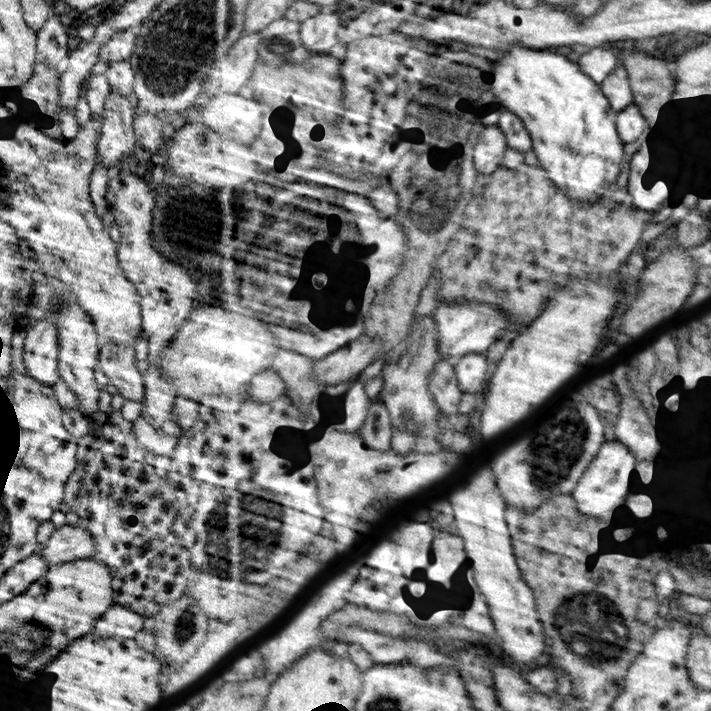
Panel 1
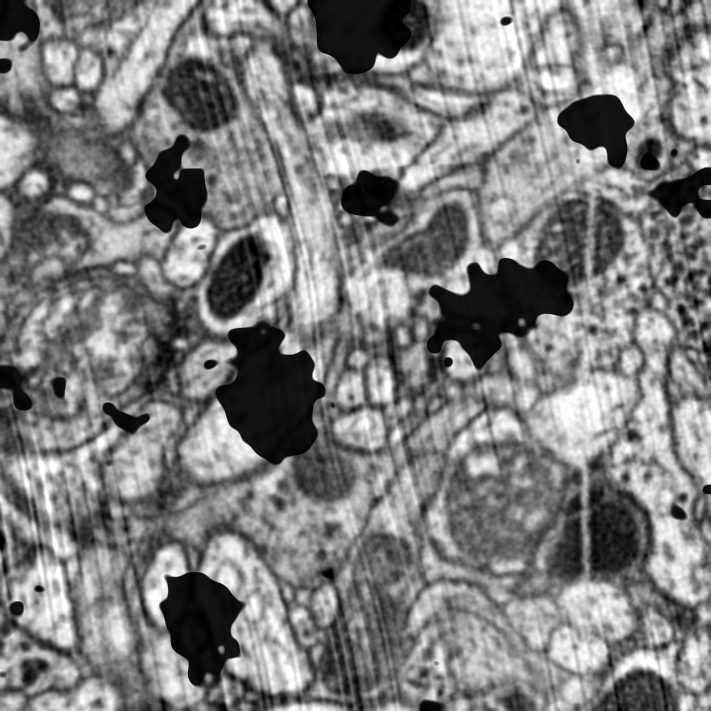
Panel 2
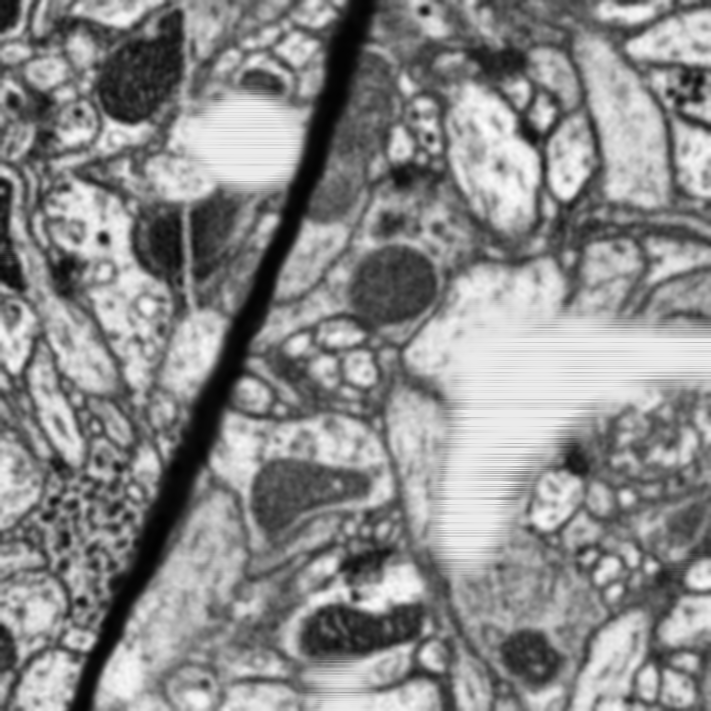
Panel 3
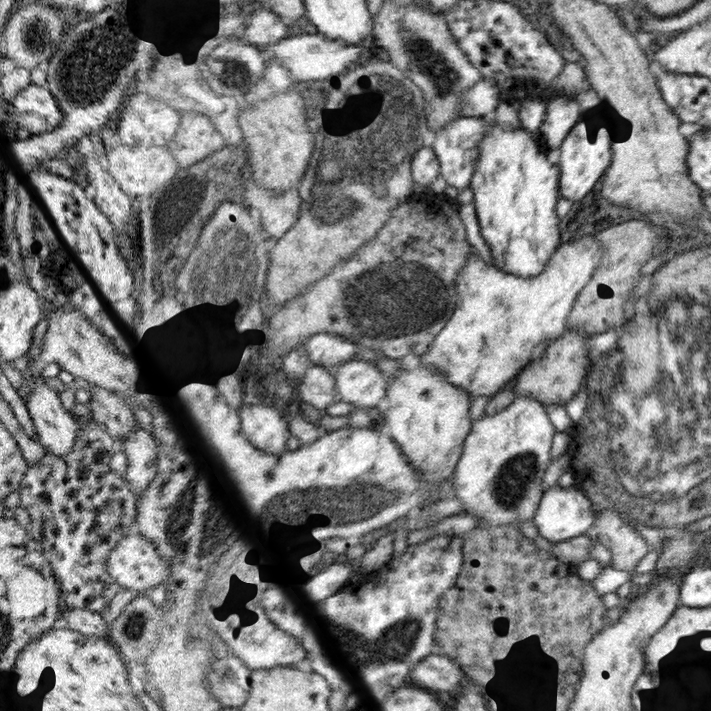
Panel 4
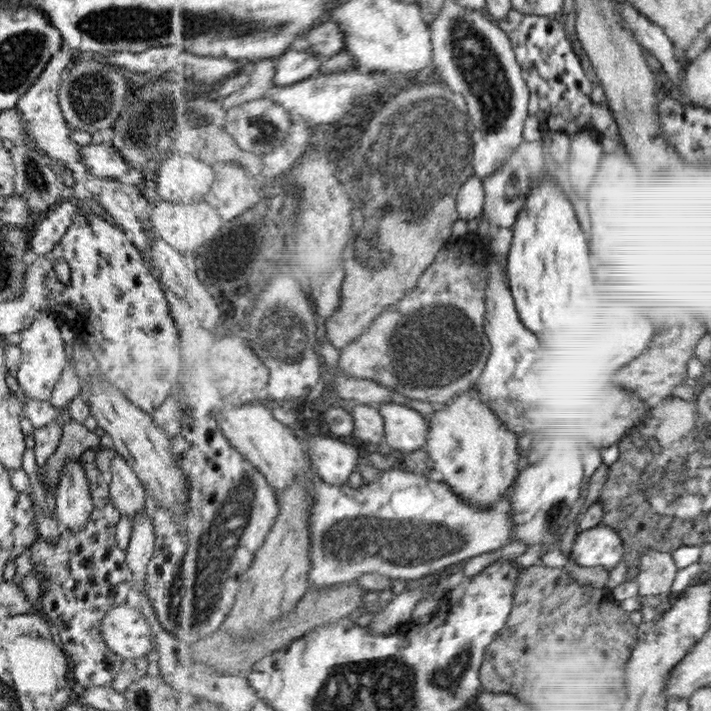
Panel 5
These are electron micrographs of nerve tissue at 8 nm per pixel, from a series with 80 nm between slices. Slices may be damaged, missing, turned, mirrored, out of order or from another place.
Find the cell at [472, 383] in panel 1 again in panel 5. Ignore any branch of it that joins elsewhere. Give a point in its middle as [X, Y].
[407, 430]

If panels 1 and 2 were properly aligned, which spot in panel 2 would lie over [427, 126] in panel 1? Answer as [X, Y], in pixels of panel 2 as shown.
[386, 629]

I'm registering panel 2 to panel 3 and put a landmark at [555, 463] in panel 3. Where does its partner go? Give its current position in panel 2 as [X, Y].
[188, 294]

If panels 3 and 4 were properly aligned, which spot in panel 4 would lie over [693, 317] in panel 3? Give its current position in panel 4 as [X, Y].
[689, 300]

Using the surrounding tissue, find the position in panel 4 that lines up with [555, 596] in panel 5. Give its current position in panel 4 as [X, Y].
[517, 563]

